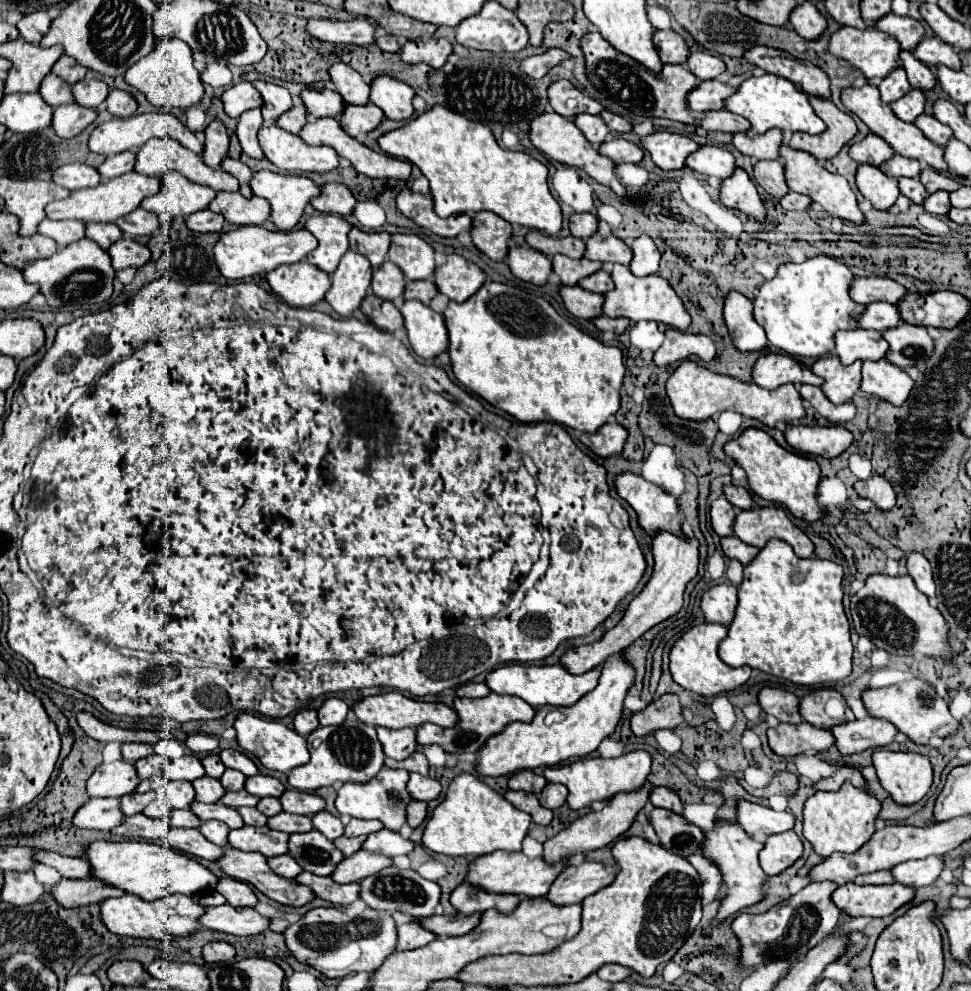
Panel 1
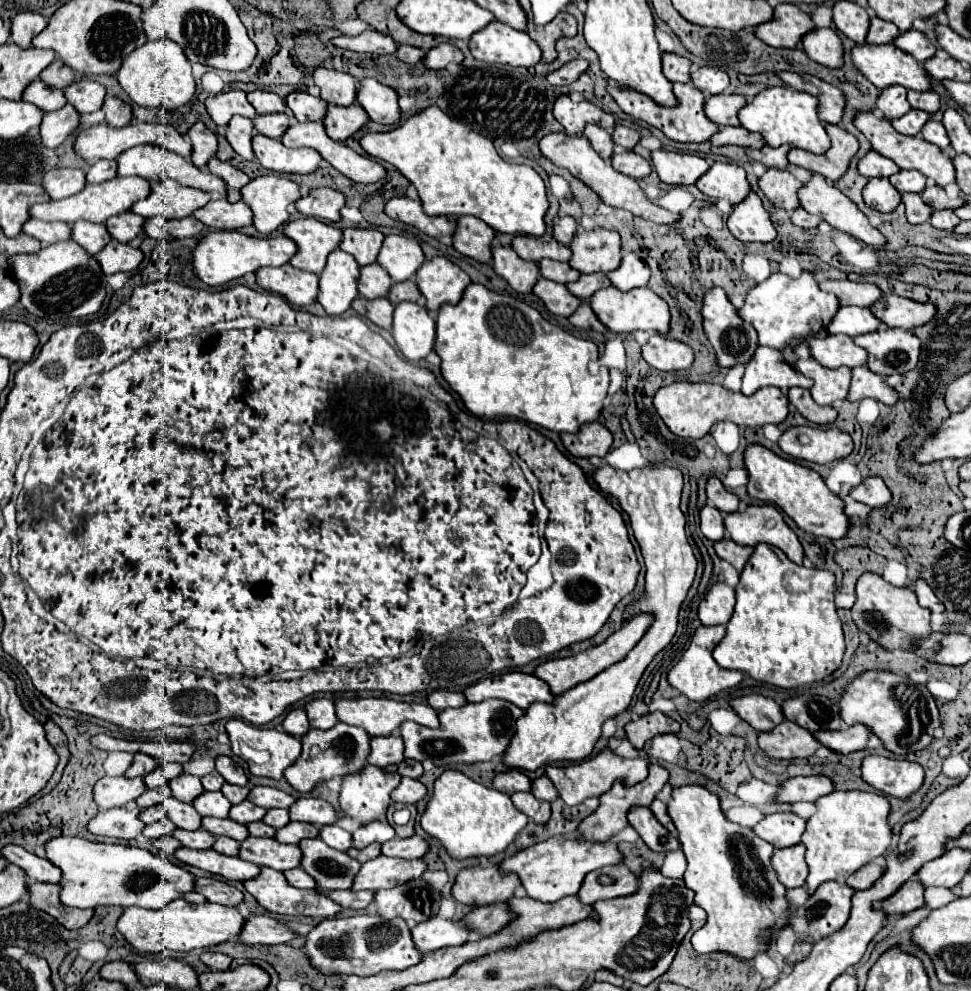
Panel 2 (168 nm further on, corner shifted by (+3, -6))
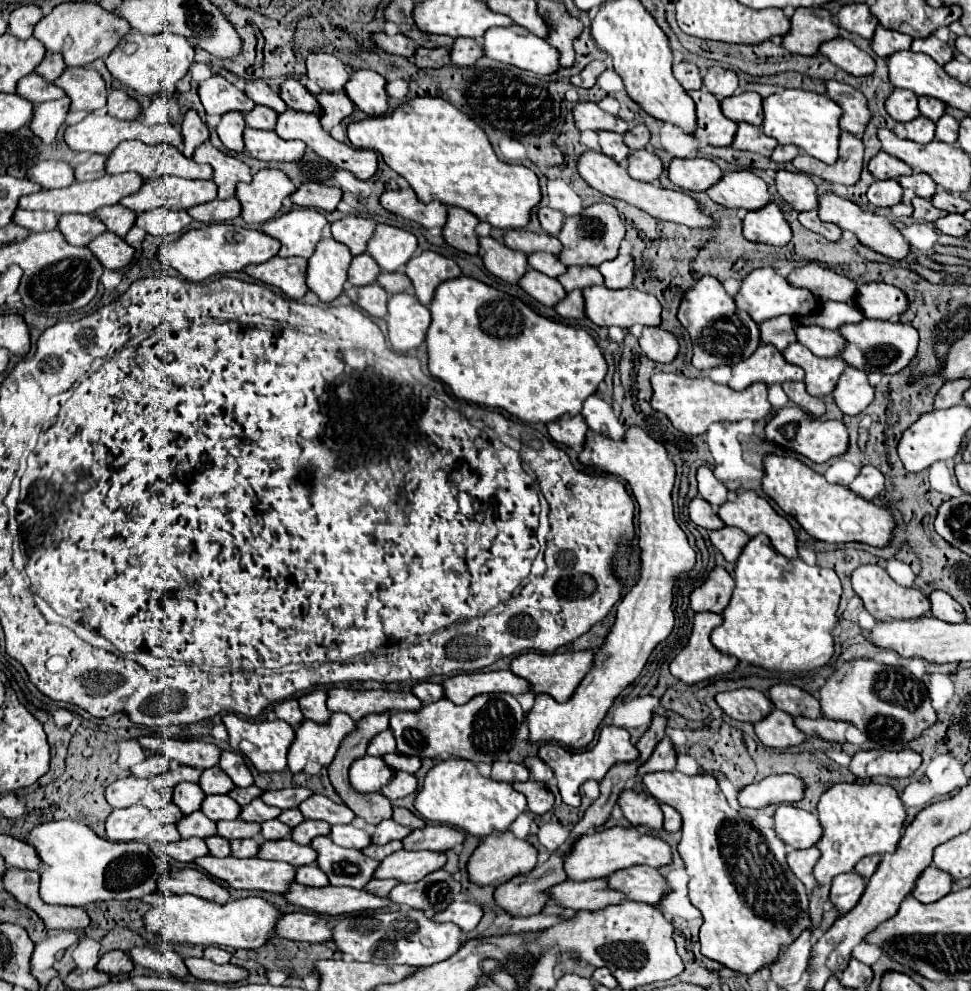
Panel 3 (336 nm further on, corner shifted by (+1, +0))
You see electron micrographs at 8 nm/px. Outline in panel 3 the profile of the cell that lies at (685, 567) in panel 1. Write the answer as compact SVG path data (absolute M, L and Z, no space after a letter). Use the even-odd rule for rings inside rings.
M594 649L588 651L568 651L568 653L524 653L512 661L512 669L516 675L530 681L534 693L548 693L556 701L570 699L572 691L580 685L586 673L594 667Z

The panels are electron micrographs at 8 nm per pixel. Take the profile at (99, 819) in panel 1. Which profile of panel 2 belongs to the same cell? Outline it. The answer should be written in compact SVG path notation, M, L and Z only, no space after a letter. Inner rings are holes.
M118 807L118 809L108 809L100 811L90 823L88 831L92 835L102 835L102 837L112 837L112 839L136 839L146 825L140 821L140 807Z

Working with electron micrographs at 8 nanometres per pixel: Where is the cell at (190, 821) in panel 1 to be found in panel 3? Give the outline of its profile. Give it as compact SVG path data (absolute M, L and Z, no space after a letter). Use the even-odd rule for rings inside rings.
M210 835L204 841L208 845L208 851L214 857L226 857L226 855L230 855L230 843L228 843L228 839L224 839L220 835Z

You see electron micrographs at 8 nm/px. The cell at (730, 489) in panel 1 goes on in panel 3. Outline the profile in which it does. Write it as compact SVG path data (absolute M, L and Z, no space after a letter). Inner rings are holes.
M706 465L698 467L698 491L700 497L706 499L712 507L720 507L728 501L728 489L714 477L712 469Z

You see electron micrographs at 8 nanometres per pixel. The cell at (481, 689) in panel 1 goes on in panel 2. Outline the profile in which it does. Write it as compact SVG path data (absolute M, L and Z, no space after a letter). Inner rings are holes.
M438 689L438 691L432 691L428 695L428 705L432 709L442 711L442 709L448 709L448 707L462 707L462 705L466 705L466 699L464 699L462 693L452 693L452 691Z

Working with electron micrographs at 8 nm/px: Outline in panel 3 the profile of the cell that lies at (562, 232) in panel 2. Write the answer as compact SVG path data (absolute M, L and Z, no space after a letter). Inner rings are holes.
M542 207L538 211L538 219L540 219L540 225L546 233L550 235L558 235L562 231L562 225L564 225L564 215L560 211L554 211L550 207Z

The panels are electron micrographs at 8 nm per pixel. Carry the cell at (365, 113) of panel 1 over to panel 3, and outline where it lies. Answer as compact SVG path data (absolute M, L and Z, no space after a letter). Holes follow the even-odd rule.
M322 93L318 95L318 103L322 107L322 127L324 131L330 131L340 121L352 115L354 103L350 103L350 97L344 93Z

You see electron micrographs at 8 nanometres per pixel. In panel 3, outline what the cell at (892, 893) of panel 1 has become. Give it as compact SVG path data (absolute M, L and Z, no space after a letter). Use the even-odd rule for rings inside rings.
M928 867L922 871L922 875L916 879L916 885L910 895L914 895L922 903L934 903L950 893L952 879L950 875L938 871L936 867Z

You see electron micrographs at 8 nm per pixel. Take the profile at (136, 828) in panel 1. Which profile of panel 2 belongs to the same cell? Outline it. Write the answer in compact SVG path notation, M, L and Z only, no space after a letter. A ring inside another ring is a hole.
M166 835L166 837L156 839L156 841L154 841L154 847L160 849L160 853L164 853L164 855L174 855L176 849L180 849L182 845L180 845L180 841L176 841L172 835Z

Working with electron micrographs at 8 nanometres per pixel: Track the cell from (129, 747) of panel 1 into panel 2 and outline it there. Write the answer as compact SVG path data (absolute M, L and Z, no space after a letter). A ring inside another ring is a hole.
M136 753L134 755L134 763L126 771L126 775L128 777L144 777L144 775L152 773L156 767L158 767L158 761L154 757L148 757L144 753Z

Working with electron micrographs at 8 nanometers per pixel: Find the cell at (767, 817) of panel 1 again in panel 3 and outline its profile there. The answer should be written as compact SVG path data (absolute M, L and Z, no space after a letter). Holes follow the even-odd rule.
M778 805L774 813L776 835L794 849L806 849L820 839L818 817L794 805Z

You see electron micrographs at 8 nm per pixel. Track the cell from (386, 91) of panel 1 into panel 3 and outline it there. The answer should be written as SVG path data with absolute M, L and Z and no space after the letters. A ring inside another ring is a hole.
M356 71L346 83L344 91L354 101L354 105L370 117L378 117L388 111L386 79L374 71Z

